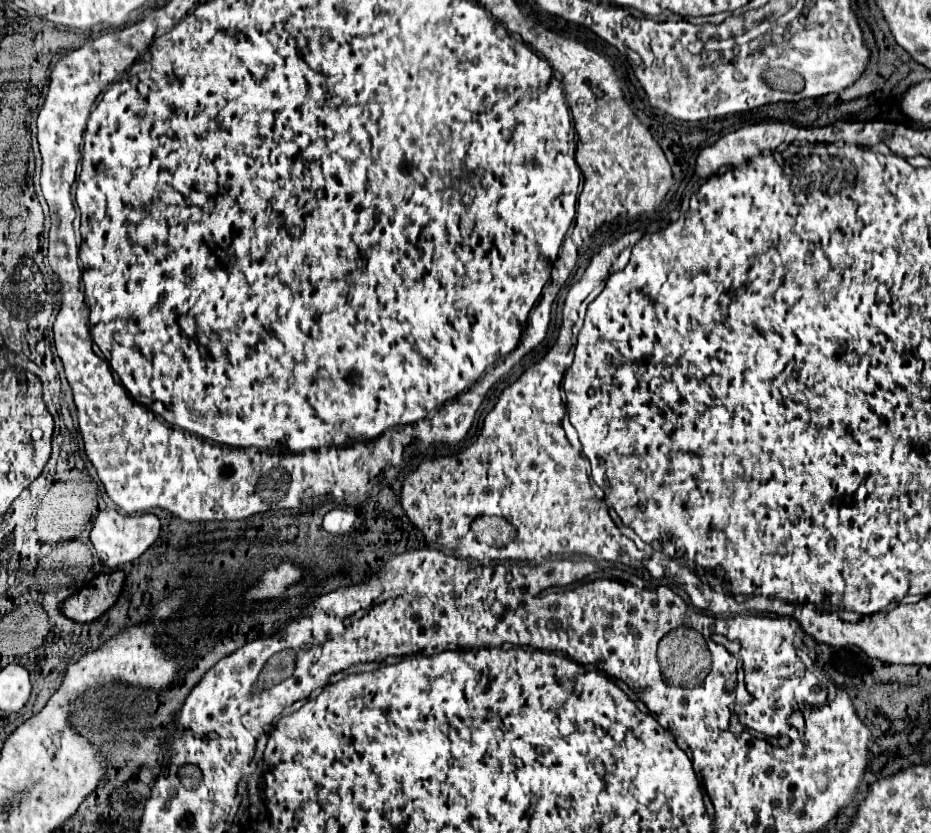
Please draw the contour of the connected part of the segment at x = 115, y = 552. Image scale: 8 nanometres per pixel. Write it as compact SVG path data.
M102 510L92 520L92 530L90 530L90 542L94 544L98 558L110 568L140 558L156 542L158 536L160 536L160 520L154 514L130 516L130 514L120 514L118 510Z

